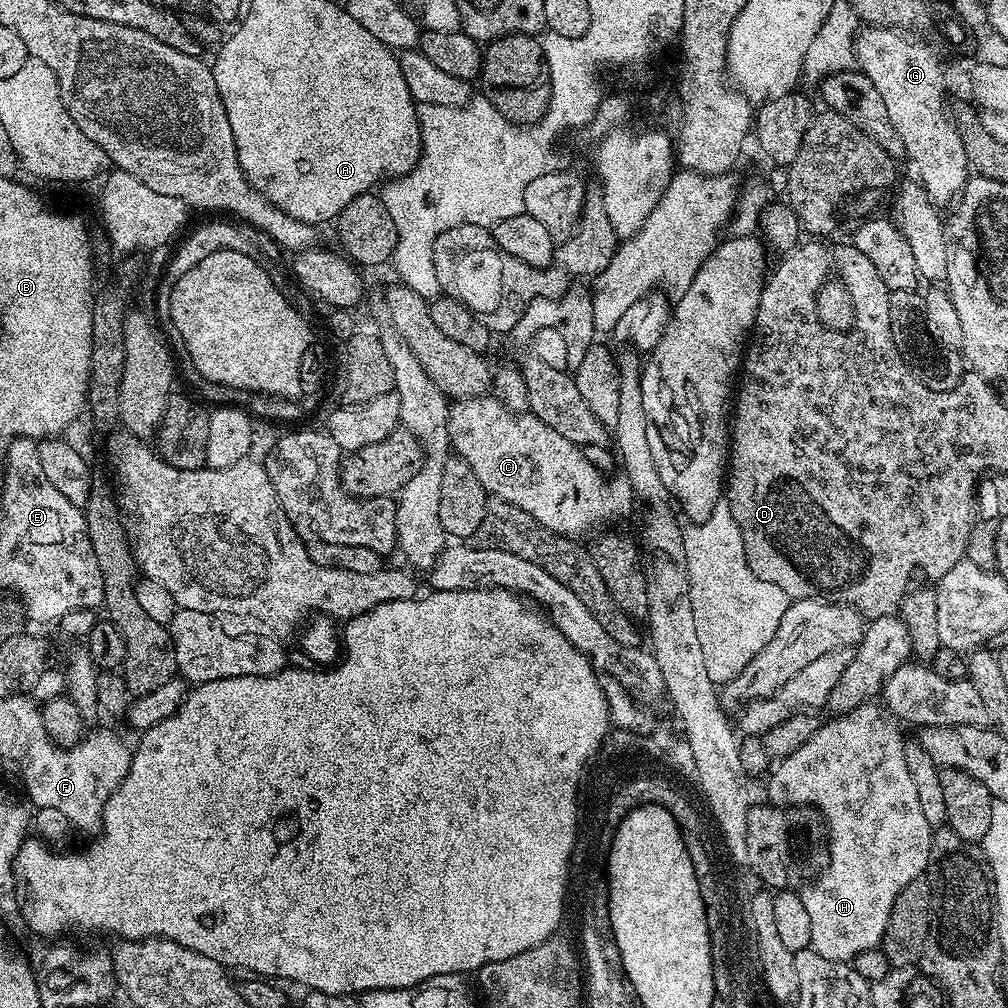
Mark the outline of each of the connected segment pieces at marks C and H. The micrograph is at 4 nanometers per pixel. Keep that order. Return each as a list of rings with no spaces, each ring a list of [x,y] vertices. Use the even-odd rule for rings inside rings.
[[[495,396],[453,401],[448,410],[447,432],[451,449],[467,462],[491,497],[525,510],[540,525],[546,526],[546,530],[569,538],[584,538],[580,536],[603,529],[607,520],[620,520],[632,512],[634,493],[627,476],[617,474],[613,480],[607,480],[605,473],[599,467],[596,469],[592,465],[595,463],[585,456],[581,445],[570,442],[570,438],[562,438],[558,430],[550,430],[550,426],[532,413],[510,412]]]
[[[865,702],[856,708],[851,708],[849,712],[836,714],[831,718],[833,720],[829,724],[821,723],[805,744],[784,757],[771,769],[773,772],[772,777],[768,780],[767,799],[777,806],[811,806],[818,809],[823,816],[824,822],[828,826],[828,862],[824,871],[802,892],[806,902],[806,911],[810,917],[811,947],[815,948],[818,954],[822,954],[822,958],[851,962],[858,954],[862,954],[862,950],[870,950],[883,941],[886,922],[890,918],[890,910],[894,906],[894,898],[898,898],[900,891],[912,880],[919,880],[925,875],[934,828],[933,825],[926,822],[926,818],[922,815],[922,806],[918,803],[918,786],[914,786],[914,781],[910,779],[910,769],[906,767],[906,754],[904,753],[906,737],[900,733],[901,725],[896,717],[879,703]]]

